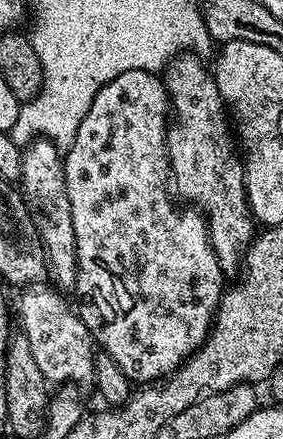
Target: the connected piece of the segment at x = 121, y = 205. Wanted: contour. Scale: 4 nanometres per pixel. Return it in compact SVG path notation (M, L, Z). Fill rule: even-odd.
M156 72L121 73L121 77L113 77L113 81L106 83L97 93L97 97L93 97L93 105L89 105L89 113L85 113L85 121L81 121L81 129L77 129L77 137L73 137L73 145L66 148L63 159L63 180L67 182L69 209L73 209L73 233L77 237L77 277L73 288L74 294L79 294L77 313L89 329L92 339L101 348L102 354L113 357L113 361L121 365L121 373L125 373L125 377L129 377L135 385L154 385L166 380L167 376L172 375L194 351L198 351L199 346L207 340L207 334L211 332L215 311L225 290L225 272L211 247L207 220L203 212L190 205L180 205L169 190L167 128L170 109L167 86Z

